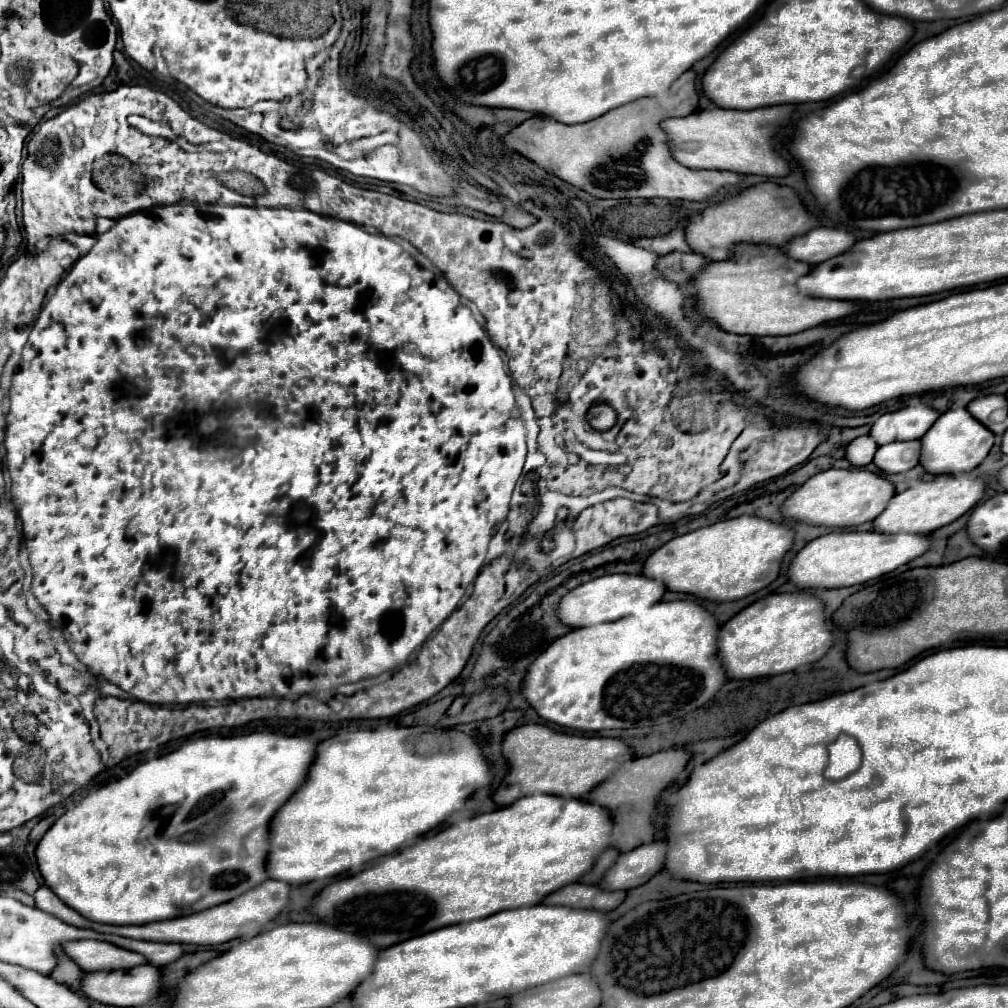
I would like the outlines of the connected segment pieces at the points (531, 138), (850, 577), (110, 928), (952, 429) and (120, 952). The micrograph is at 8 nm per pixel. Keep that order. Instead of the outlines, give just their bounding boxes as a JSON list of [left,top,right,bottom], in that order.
[[504,71,744,201],[788,531,932,589],[34,887,122,935],[920,409,994,473],[64,941,146,973]]

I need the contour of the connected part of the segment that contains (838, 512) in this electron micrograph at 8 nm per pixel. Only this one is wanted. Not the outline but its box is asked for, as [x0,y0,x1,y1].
[784,469,894,527]

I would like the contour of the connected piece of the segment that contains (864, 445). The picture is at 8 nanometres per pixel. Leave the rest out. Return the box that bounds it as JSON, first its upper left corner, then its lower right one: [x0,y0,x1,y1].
[846,435,878,467]

